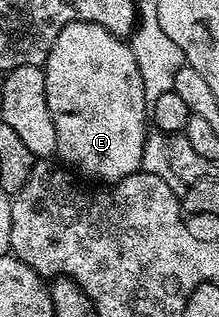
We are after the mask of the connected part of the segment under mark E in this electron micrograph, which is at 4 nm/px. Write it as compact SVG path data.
M75 21L58 31L58 39L54 39L54 47L50 47L50 55L42 68L46 79L46 103L58 135L56 152L59 160L65 166L73 165L78 172L100 181L96 183L115 183L126 179L131 173L141 172L146 138L144 121L146 125L150 113L143 97L141 72L129 42L123 37L115 37L106 31L106 27L93 21Z

